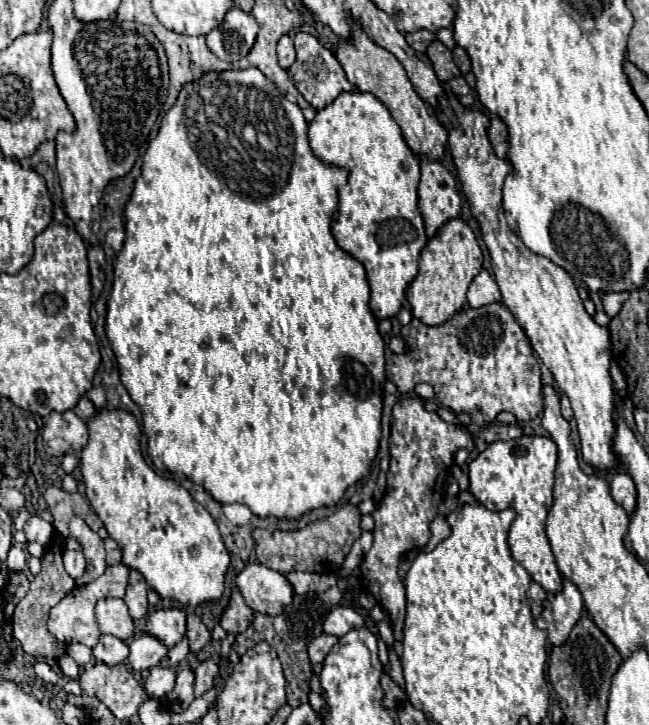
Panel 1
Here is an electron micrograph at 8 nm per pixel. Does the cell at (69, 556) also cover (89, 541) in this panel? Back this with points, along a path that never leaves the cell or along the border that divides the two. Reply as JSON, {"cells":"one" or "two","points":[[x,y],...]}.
{"cells":"two","points":[[75,580],[82,577],[84,571],[86,570],[86,560],[84,554],[82,553],[82,550],[80,550]]}

